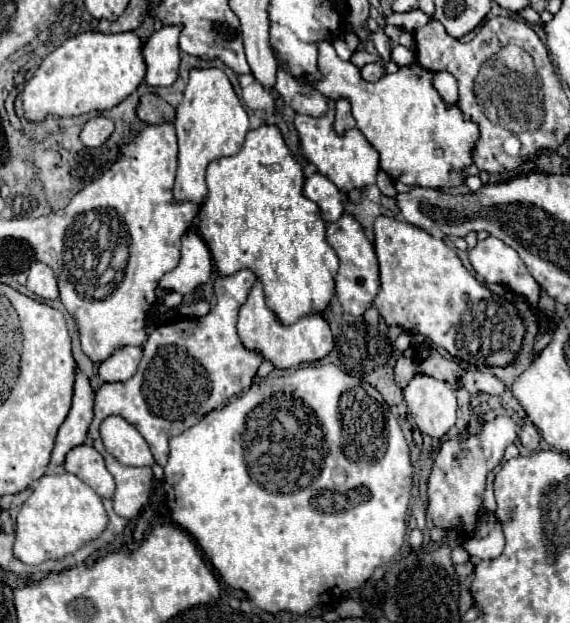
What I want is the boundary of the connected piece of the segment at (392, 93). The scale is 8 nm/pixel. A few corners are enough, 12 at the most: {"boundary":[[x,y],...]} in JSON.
{"boundary":[[318,45],[314,89],[346,97],[380,169],[452,187],[472,163],[464,121],[414,63],[376,83]]}

